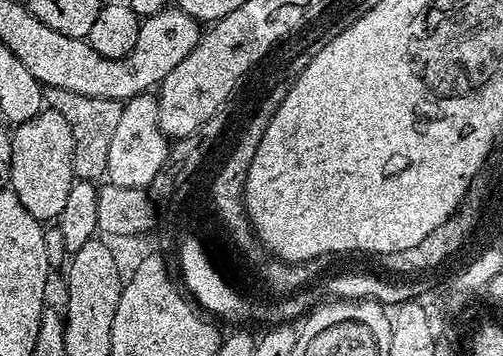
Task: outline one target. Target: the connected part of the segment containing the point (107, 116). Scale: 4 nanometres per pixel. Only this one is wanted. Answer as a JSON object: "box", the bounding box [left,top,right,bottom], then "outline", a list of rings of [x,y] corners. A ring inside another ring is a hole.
{"box":[44,87,123,182],"outline":[[[62,87],[45,88],[44,103],[47,108],[58,111],[62,119],[66,119],[66,123],[70,123],[70,135],[74,135],[76,144],[72,164],[73,178],[77,181],[99,182],[108,172],[106,162],[110,156],[110,138],[122,119],[123,104],[110,99],[78,95],[74,91],[62,91]]]}

